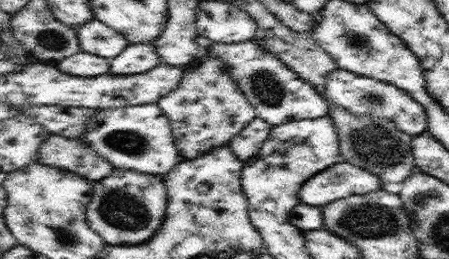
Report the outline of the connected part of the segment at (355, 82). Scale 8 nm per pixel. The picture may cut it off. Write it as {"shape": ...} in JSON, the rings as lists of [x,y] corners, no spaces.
{"shape":[[[339,67],[330,76],[330,82],[327,83],[327,92],[329,92],[333,102],[350,109],[357,116],[373,115],[377,118],[388,118],[393,120],[403,132],[410,133],[412,137],[421,135],[422,132],[428,130],[429,120],[426,109],[410,93],[406,93],[398,85],[389,84],[387,81],[375,80]]]}

